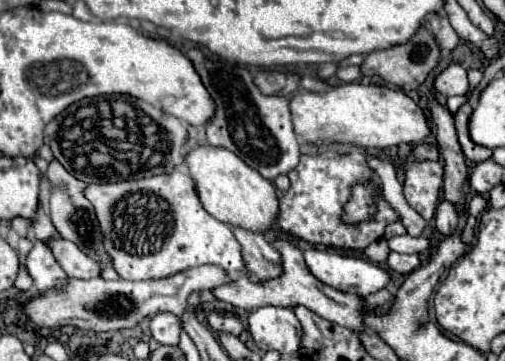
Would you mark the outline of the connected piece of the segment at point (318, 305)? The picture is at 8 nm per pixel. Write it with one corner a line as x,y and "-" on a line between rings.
277,240
273,242
273,246
279,250
279,254
283,256
283,274
267,284
251,284
245,276
237,276
237,280
231,280
229,284
223,284
219,288
213,290
215,298
221,302
227,302
235,308
243,308
243,310
253,310
265,304
273,304
273,306
307,306
309,310
313,310
315,314
319,314
325,320
331,320
335,324
341,324
345,328
351,328
355,332
365,332
365,320
361,320
361,300
365,300
365,304
369,304
369,308
373,308
373,312
377,312
377,316
381,316
381,312
389,312
389,308
393,306
393,292
389,288
383,288
381,292
369,294
367,298
357,296
357,294
345,294
341,290
335,290
331,286
321,284
317,278
313,278
305,266
303,260
303,252
295,246
291,246
285,240

